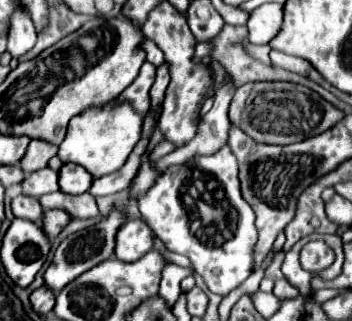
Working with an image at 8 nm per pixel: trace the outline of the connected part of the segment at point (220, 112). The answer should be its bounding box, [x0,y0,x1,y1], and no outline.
[154,74,232,172]

